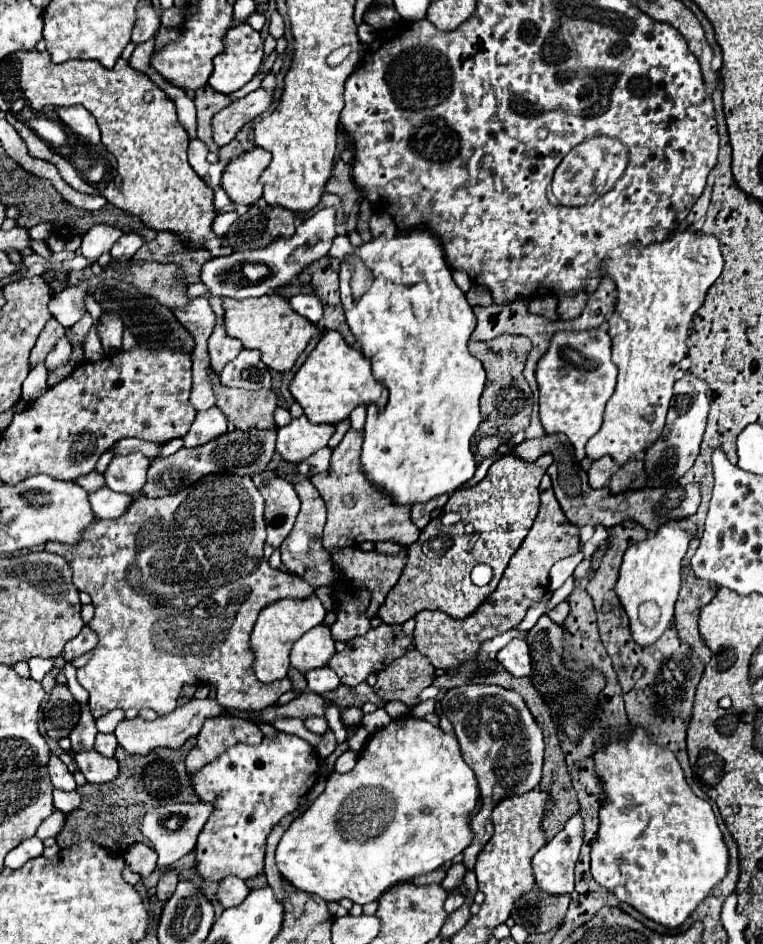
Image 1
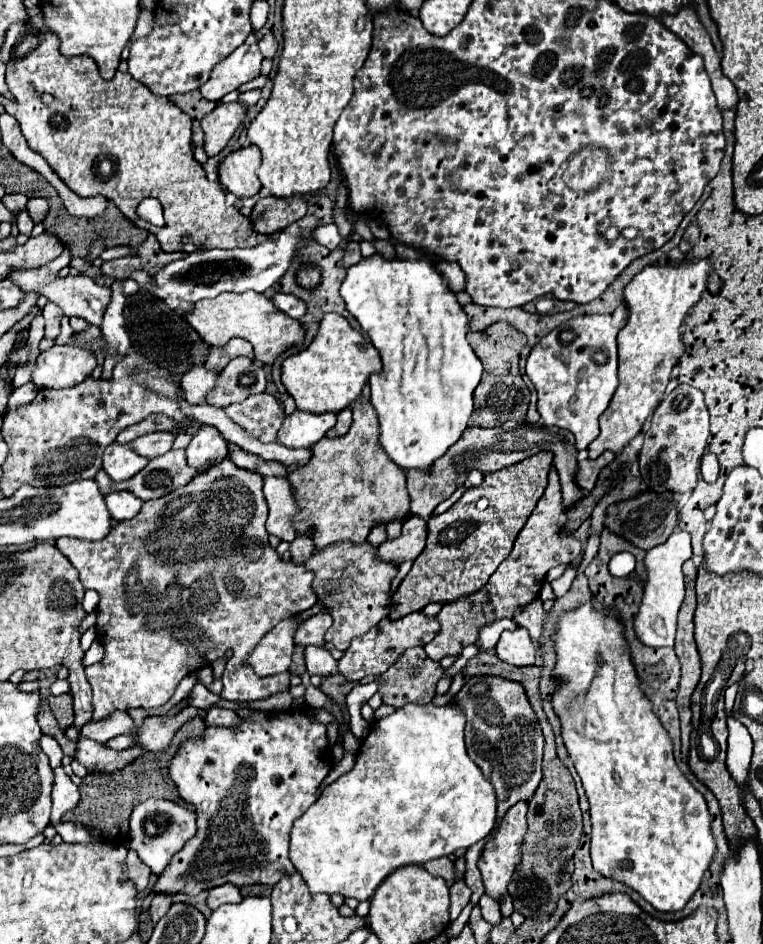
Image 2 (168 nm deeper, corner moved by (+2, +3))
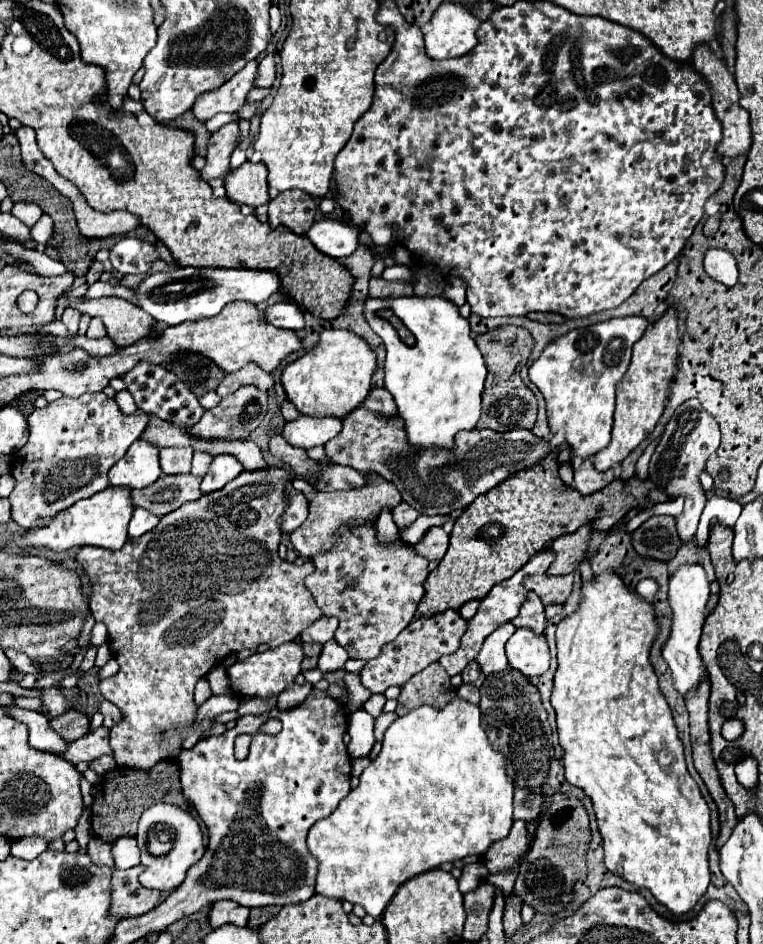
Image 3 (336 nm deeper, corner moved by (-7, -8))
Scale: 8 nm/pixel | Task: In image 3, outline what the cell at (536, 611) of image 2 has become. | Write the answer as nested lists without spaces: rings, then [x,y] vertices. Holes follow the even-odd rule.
[[[534,591],[526,595],[526,601],[520,607],[520,613],[512,619],[512,625],[530,627],[536,633],[544,633],[544,625],[546,625],[544,603],[540,601],[540,597]]]

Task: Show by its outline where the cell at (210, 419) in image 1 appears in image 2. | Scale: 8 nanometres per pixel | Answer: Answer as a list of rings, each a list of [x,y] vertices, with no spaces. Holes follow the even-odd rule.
[[[201,424],[201,428],[193,434],[191,444],[187,446],[187,460],[199,472],[205,472],[209,464],[217,464],[229,454],[229,442],[219,434],[217,428]]]

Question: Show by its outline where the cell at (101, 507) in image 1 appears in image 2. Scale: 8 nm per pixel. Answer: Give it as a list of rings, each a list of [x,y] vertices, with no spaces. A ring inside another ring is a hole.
[[[121,490],[121,492],[107,494],[105,504],[107,504],[109,512],[111,512],[111,518],[121,522],[121,520],[131,520],[139,512],[143,500],[135,498],[135,494],[131,494],[127,490]]]

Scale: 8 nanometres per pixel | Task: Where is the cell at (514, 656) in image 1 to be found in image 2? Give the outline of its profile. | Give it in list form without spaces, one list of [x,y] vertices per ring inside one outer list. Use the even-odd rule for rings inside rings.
[[[517,628],[513,632],[503,632],[497,646],[497,656],[511,666],[533,666],[537,648],[533,646],[529,632],[525,628]]]

